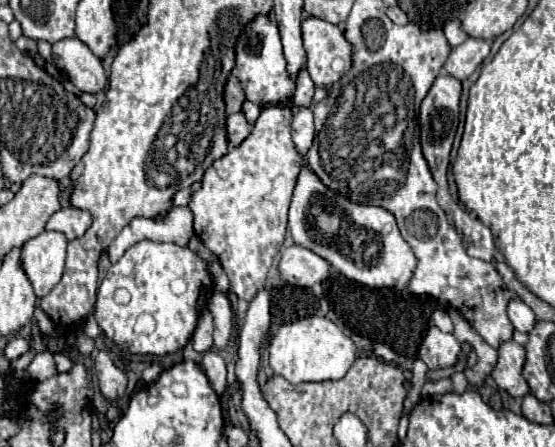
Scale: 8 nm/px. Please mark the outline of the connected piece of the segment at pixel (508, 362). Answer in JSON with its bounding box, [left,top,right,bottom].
[490,340,530,396]

